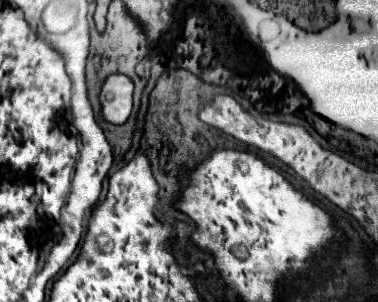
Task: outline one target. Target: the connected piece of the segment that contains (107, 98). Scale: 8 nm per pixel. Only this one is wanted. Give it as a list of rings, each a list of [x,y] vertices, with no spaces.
[[[110,74],[100,90],[100,106],[104,120],[112,124],[124,124],[132,110],[134,84],[124,74]]]

